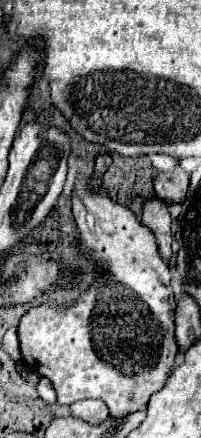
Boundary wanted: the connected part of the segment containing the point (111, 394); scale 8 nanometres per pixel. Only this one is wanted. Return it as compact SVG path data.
M90 179L76 183L72 191L72 213L80 231L78 247L94 265L92 283L74 303L42 303L30 307L20 319L18 339L22 359L34 373L50 379L60 405L72 405L82 399L100 399L108 405L112 417L124 417L134 411L144 411L150 395L164 387L176 367L176 301L170 287L168 265L158 255L152 231L146 229L128 207L114 203L100 187L90 189L88 183Z

